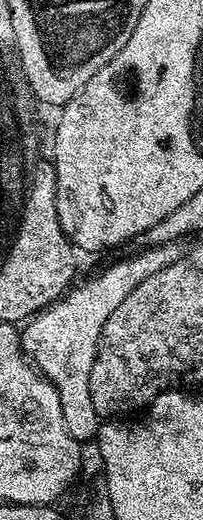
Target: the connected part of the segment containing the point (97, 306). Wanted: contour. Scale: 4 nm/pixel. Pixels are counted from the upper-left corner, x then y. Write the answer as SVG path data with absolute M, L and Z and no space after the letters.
M176 242L145 246L130 258L111 263L106 270L99 271L82 286L74 285L64 297L24 323L20 331L21 346L33 365L59 392L63 420L67 420L67 428L77 442L85 444L88 438L90 441L97 436L99 419L95 404L91 404L91 368L95 364L103 324L107 324L111 312L115 312L115 308L119 308L125 297L139 284L143 284L147 276L167 268L167 264L181 257L182 253L182 247Z

